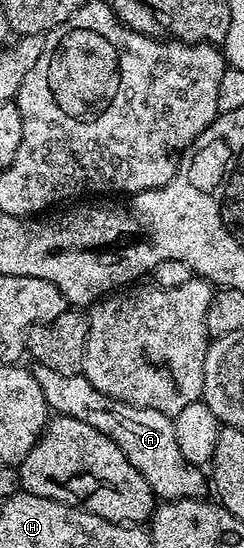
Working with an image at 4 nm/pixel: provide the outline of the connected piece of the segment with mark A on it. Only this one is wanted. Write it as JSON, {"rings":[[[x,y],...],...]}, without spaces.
{"rings":[[[36,364],[31,369],[31,374],[38,382],[38,386],[42,386],[42,398],[46,398],[49,409],[55,415],[78,418],[78,422],[86,422],[90,426],[94,426],[94,430],[106,434],[118,446],[118,450],[122,450],[122,454],[126,454],[126,458],[138,470],[138,474],[142,474],[142,478],[146,478],[146,482],[150,482],[152,493],[155,496],[169,501],[181,498],[200,498],[205,495],[205,473],[203,476],[197,465],[182,458],[182,450],[178,450],[178,438],[176,437],[173,417],[162,414],[158,410],[135,408],[132,404],[110,398],[96,389],[82,374],[79,376],[58,374],[58,370],[50,370],[50,366],[42,366],[41,364]]]}

